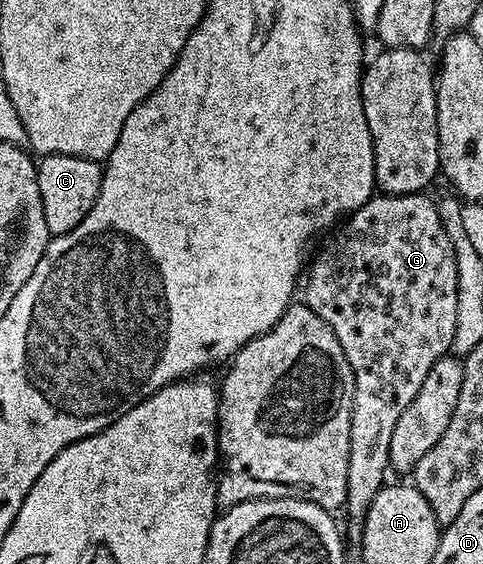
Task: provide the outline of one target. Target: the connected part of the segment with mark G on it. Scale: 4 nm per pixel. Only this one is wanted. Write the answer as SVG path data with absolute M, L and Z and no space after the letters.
M427 193L417 195L376 194L366 205L351 212L346 222L342 224L344 227L324 245L323 252L312 263L310 260L309 270L305 275L305 283L307 279L307 296L305 296L307 307L313 309L313 313L317 313L317 317L321 317L321 321L325 321L325 325L329 325L329 329L333 329L333 333L337 333L337 341L341 341L341 349L353 369L353 377L355 378L353 417L349 429L349 477L347 478L347 502L345 504L345 512L347 511L348 517L351 518L347 527L345 523L345 539L348 544L362 544L363 519L369 513L369 505L373 505L373 497L377 497L377 493L385 486L383 474L389 471L391 461L389 441L393 441L393 425L397 425L397 417L401 417L401 413L405 413L409 401L413 401L413 397L417 397L417 389L421 389L421 381L425 381L429 369L433 369L433 365L437 365L437 361L448 354L454 345L458 299L457 260L454 256L453 241L449 239L445 225L442 224L436 200L431 200L429 196L430 194Z

